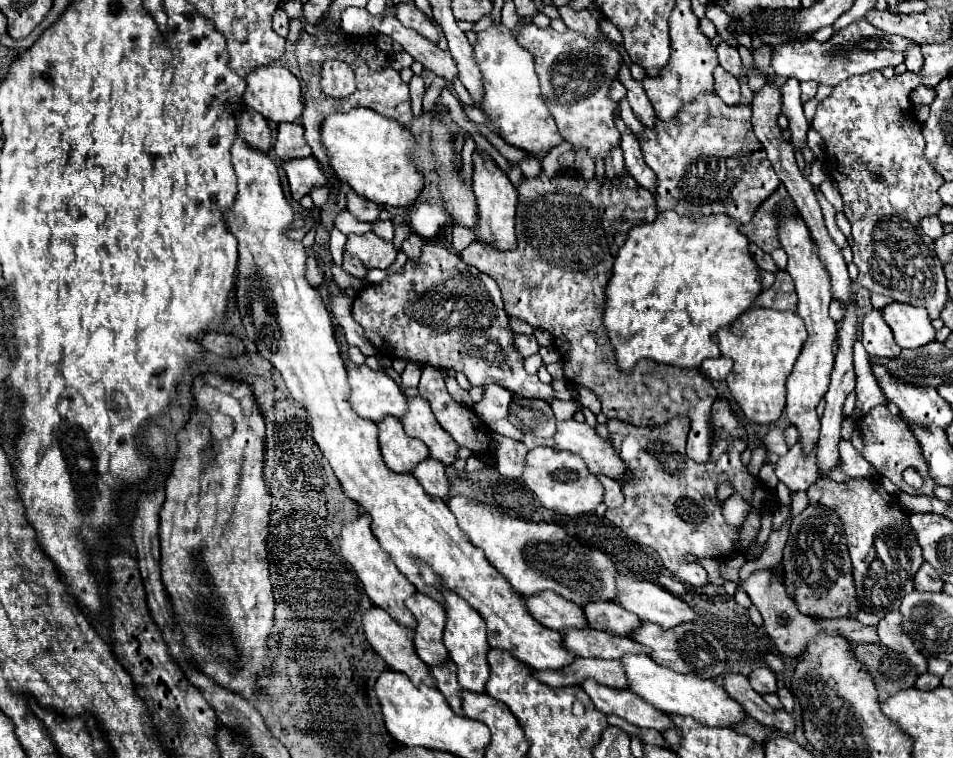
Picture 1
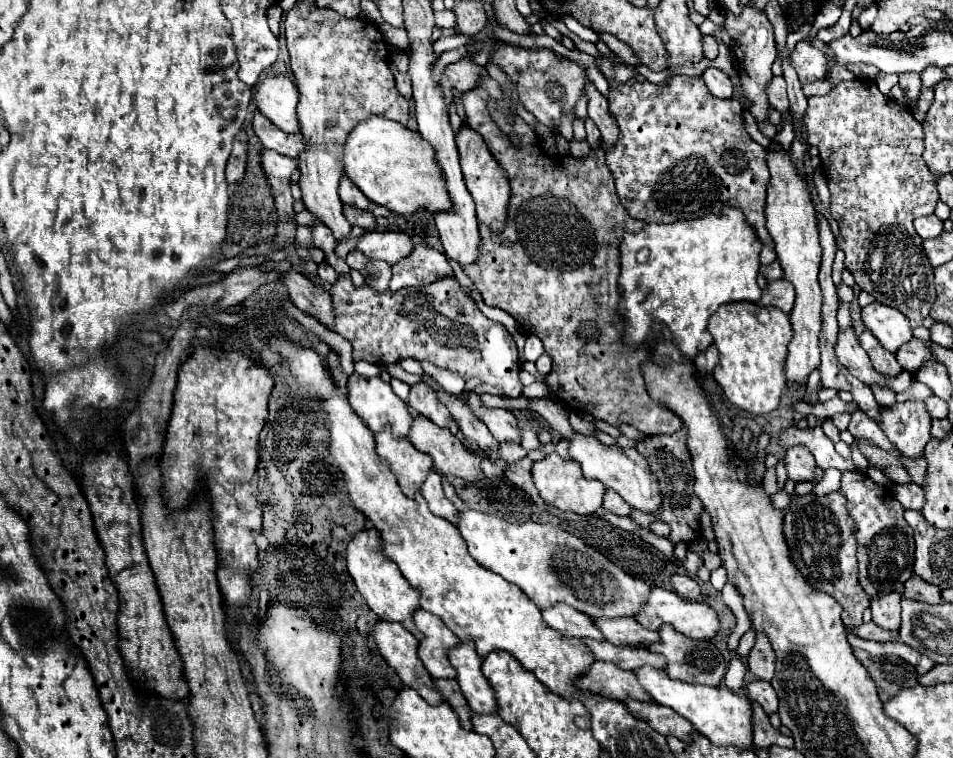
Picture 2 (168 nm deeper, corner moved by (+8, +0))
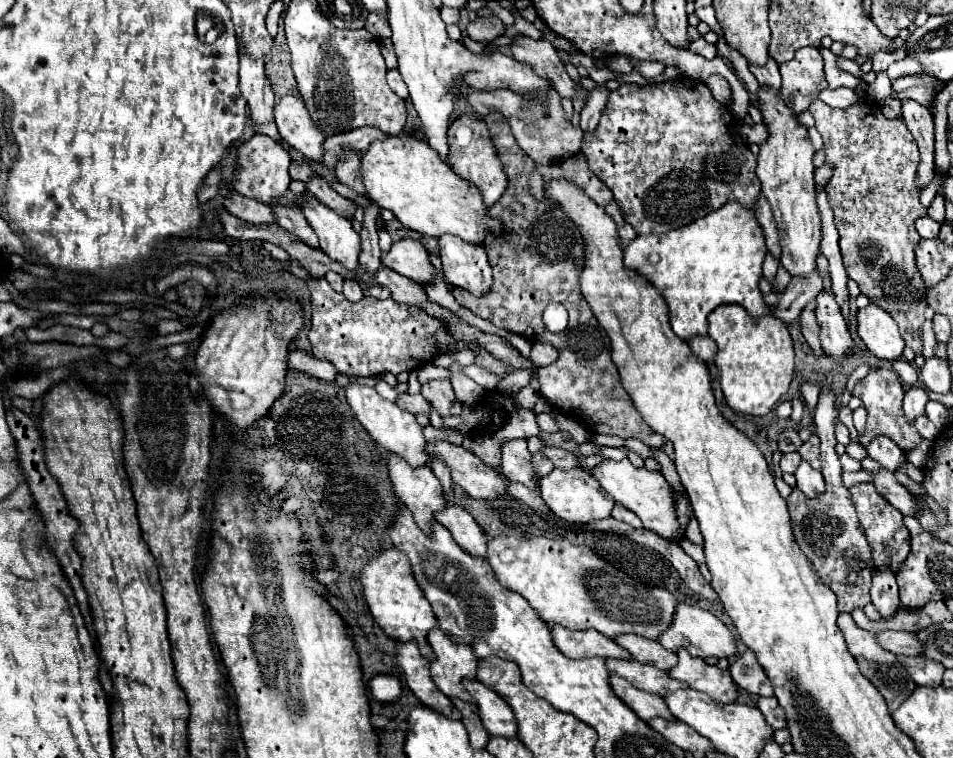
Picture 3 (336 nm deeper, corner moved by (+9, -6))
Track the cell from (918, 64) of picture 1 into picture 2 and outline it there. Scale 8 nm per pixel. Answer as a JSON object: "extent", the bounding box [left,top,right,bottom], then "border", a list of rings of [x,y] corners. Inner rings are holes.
{"extent":[899,73,921,107],"border":[[[903,73],[903,75],[899,75],[899,85],[907,93],[907,97],[911,99],[911,107],[915,107],[915,101],[917,101],[919,91],[921,91],[919,75],[917,73]]]}

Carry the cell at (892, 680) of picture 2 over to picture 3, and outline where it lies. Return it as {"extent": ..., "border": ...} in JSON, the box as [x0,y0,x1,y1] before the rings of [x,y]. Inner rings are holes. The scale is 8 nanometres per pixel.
{"extent":[856,657,916,713],"border":[[[856,657],[858,667],[866,679],[882,693],[886,699],[888,711],[892,713],[894,709],[900,707],[902,701],[908,699],[908,695],[916,689],[916,683],[910,679],[906,669],[900,663],[894,665],[882,665],[882,663],[870,663],[864,657]]]}

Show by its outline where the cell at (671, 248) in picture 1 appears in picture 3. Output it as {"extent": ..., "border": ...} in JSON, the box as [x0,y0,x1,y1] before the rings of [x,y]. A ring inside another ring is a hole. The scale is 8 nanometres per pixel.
{"extent":[624,201,770,341],"border":[[[738,201],[724,203],[718,211],[712,215],[706,215],[690,225],[684,225],[680,229],[674,229],[664,235],[638,235],[626,249],[624,249],[624,263],[644,275],[652,285],[664,295],[668,307],[670,307],[670,325],[672,331],[682,337],[684,341],[690,341],[694,335],[706,335],[708,333],[708,315],[724,303],[738,303],[742,305],[752,317],[762,317],[770,313],[770,307],[766,305],[758,281],[762,279],[762,263],[766,257],[766,245],[764,245],[764,231],[760,223],[754,217],[754,211],[748,207],[742,207]]]}

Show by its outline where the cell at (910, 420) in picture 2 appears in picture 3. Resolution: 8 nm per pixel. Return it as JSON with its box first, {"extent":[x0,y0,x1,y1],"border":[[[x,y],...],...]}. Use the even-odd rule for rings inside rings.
{"extent":[904,387,928,423],"border":[[[910,387],[904,395],[904,413],[906,413],[906,419],[912,423],[918,415],[924,413],[924,407],[926,407],[926,401],[928,401],[928,395],[922,387]]]}

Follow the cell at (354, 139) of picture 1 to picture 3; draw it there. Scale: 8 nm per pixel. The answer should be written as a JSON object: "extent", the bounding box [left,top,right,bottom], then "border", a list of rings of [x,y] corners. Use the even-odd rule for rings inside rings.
{"extent":[362,137,502,245],"border":[[[390,137],[374,141],[362,157],[362,177],[366,195],[382,209],[390,209],[406,229],[430,237],[450,233],[472,245],[484,245],[488,233],[502,235],[502,223],[488,215],[480,191],[438,159],[438,153],[422,139]]]}

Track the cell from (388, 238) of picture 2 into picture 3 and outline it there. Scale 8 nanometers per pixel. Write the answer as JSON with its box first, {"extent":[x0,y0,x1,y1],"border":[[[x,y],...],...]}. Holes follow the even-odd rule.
{"extent":[382,239,434,285],"border":[[[402,239],[398,243],[392,243],[392,249],[382,257],[382,263],[420,285],[428,285],[434,281],[434,267],[428,257],[430,255],[422,243]]]}

